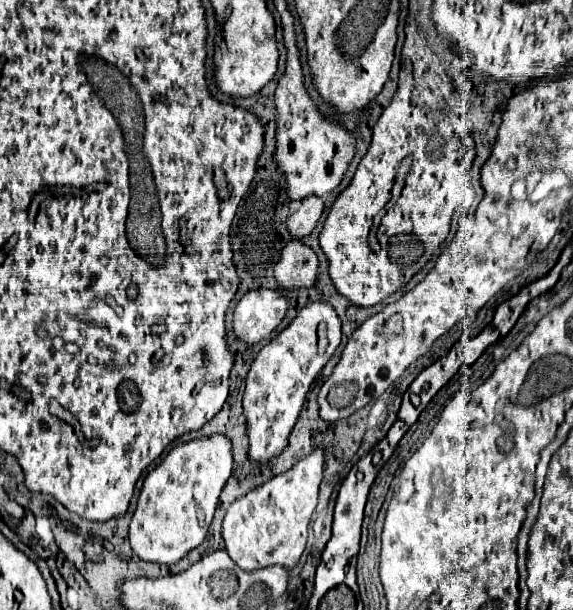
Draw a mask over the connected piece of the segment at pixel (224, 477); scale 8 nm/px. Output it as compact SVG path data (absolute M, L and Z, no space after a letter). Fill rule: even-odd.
M222 433L210 437L190 439L176 445L164 457L156 469L144 479L142 493L138 497L138 507L130 521L130 545L132 551L142 561L154 561L164 565L178 563L188 551L198 547L212 523L218 495L232 473L232 441ZM196 505L206 517L206 527L198 525Z

